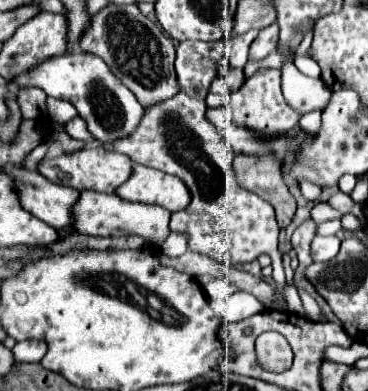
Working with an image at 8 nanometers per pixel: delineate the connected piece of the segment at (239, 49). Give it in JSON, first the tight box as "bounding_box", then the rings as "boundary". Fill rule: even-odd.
{"bounding_box":[221,30,259,70],"boundary":[[[249,30],[247,34],[241,34],[241,36],[233,36],[231,38],[231,50],[229,50],[229,56],[225,56],[221,60],[223,68],[227,70],[233,70],[233,68],[243,68],[245,62],[247,62],[247,54],[249,54],[249,44],[255,40],[259,32],[257,30]]]}

